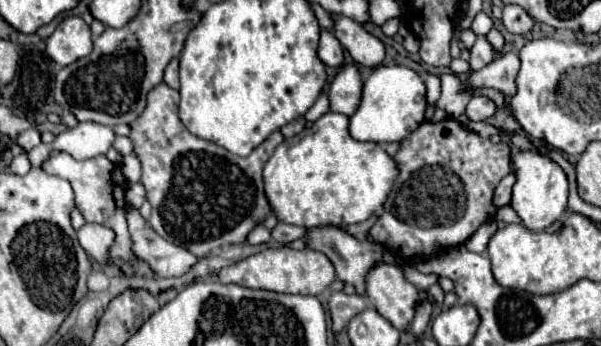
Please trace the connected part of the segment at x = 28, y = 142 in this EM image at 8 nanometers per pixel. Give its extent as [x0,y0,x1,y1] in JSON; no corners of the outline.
[16,129,40,151]

